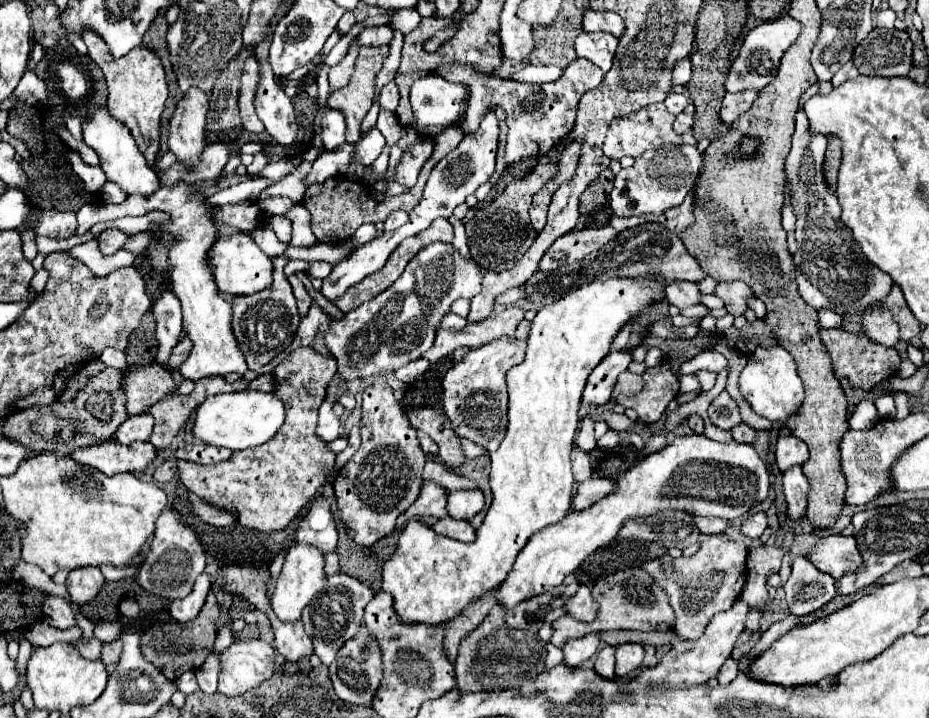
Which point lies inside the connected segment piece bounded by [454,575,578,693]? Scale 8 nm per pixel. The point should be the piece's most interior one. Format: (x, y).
(506, 646)

